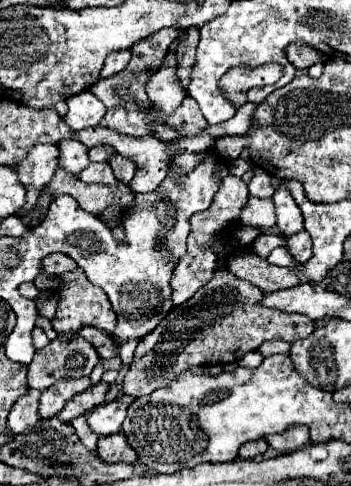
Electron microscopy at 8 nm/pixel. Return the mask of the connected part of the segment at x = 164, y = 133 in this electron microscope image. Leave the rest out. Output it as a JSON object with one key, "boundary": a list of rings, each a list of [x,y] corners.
{"boundary":[[[155,122],[153,128],[155,128],[155,132],[157,132],[157,138],[163,140],[163,142],[171,142],[171,140],[175,140],[175,138],[179,136],[175,130],[171,130],[169,126],[165,126],[163,122]]]}

